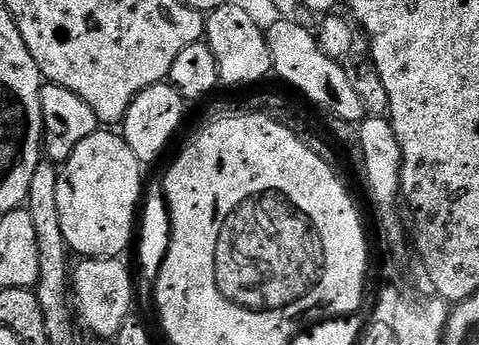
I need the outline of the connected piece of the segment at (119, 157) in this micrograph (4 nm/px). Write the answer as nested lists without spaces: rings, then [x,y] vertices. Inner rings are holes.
[[[99,129],[92,132],[88,137],[84,137],[84,141],[80,141],[80,145],[76,145],[76,149],[72,149],[72,157],[68,157],[65,163],[61,164],[58,172],[58,184],[56,185],[56,200],[57,208],[59,209],[60,215],[60,228],[63,229],[64,241],[66,242],[67,248],[78,257],[85,257],[87,259],[112,259],[121,256],[122,250],[131,243],[136,235],[136,213],[134,217],[134,210],[136,212],[140,207],[140,200],[144,195],[144,183],[142,187],[142,171],[144,171],[143,164],[138,162],[136,153],[132,153],[132,149],[125,141],[125,138],[121,134],[115,133],[110,129]]]

